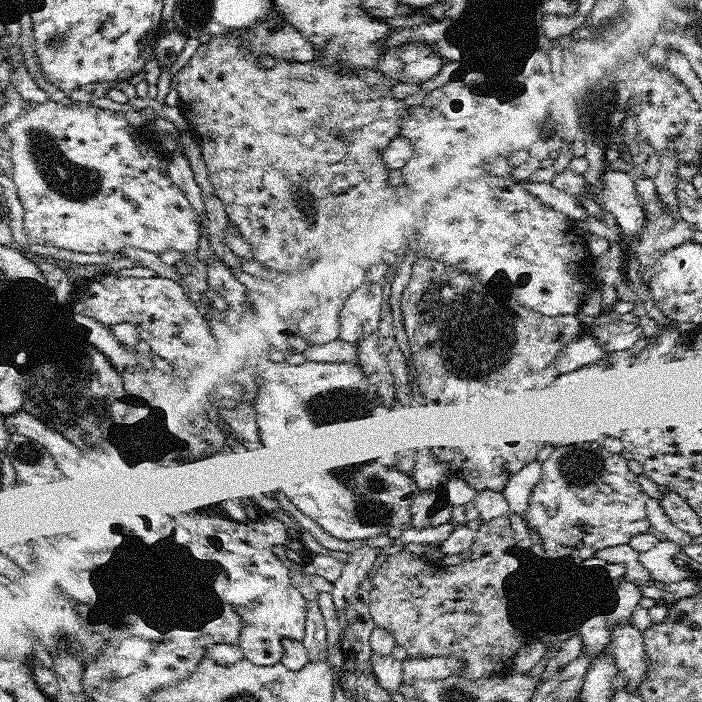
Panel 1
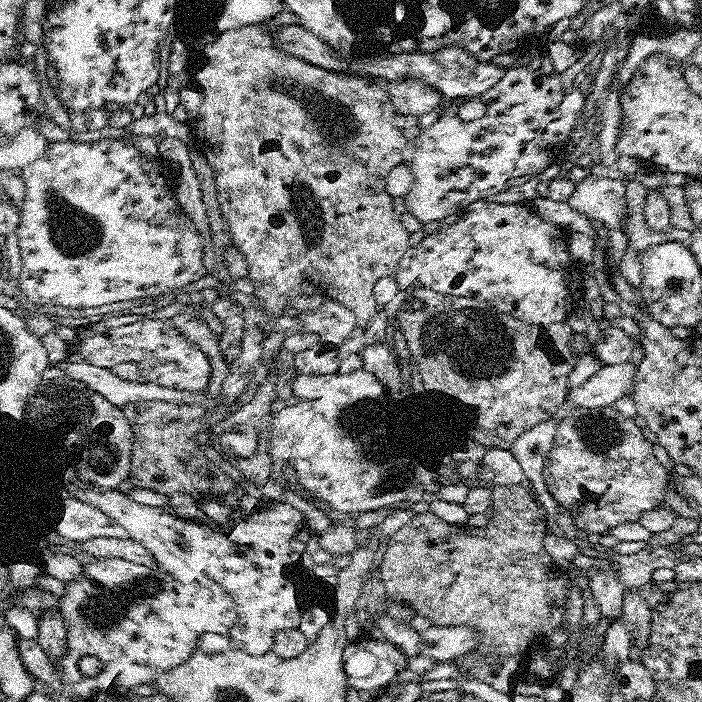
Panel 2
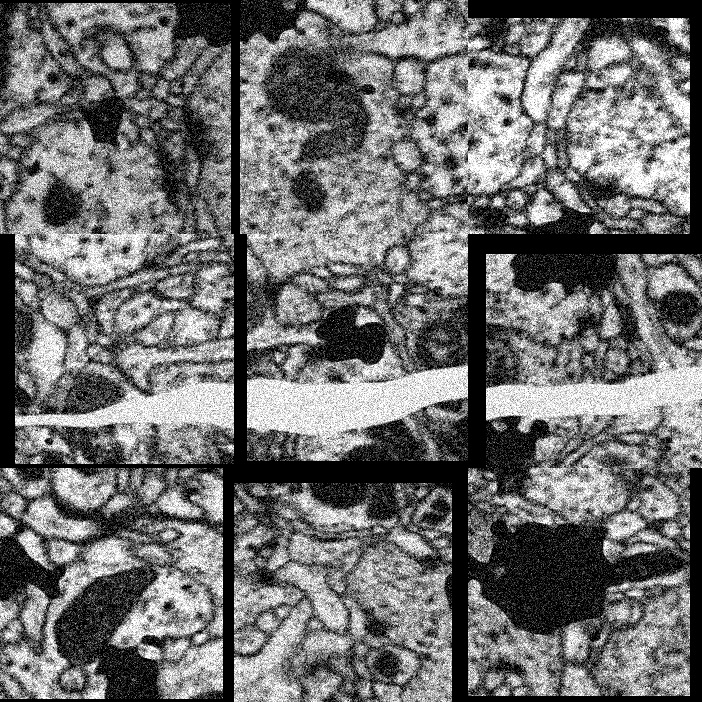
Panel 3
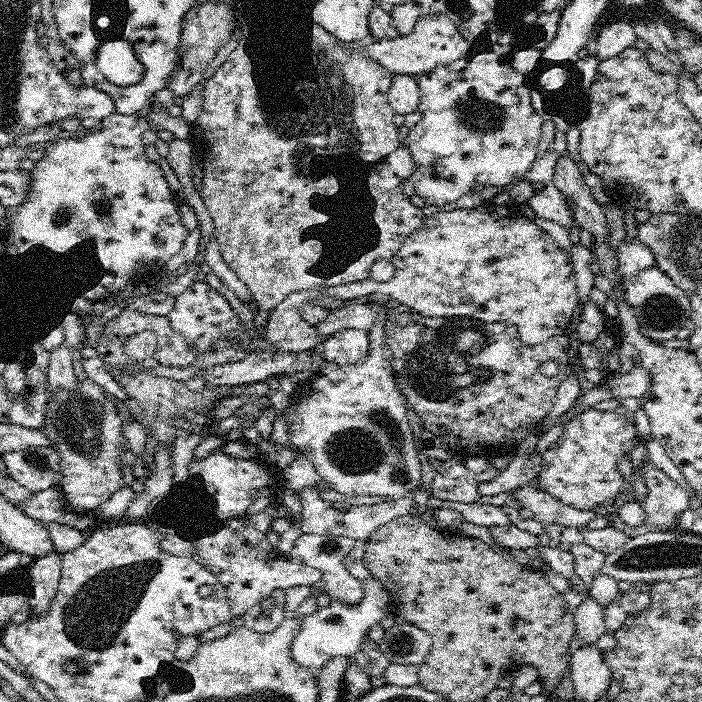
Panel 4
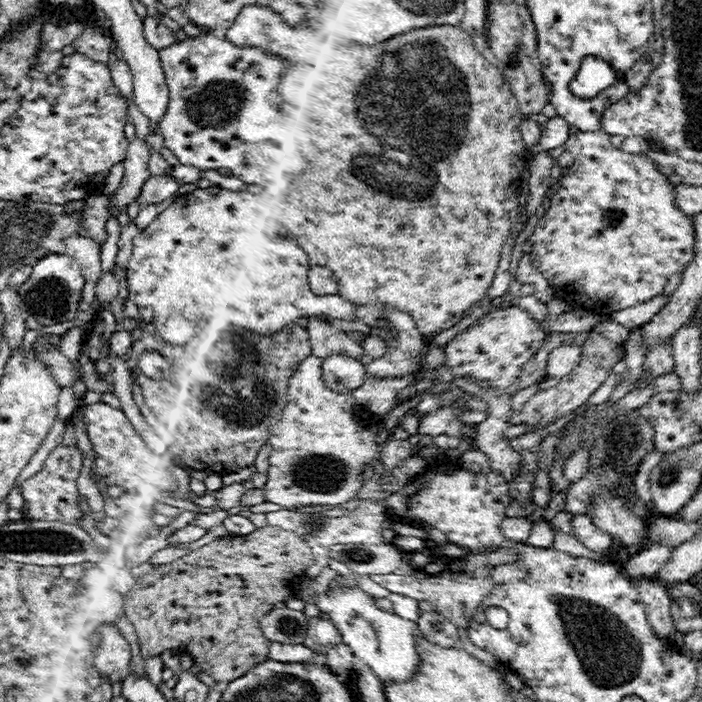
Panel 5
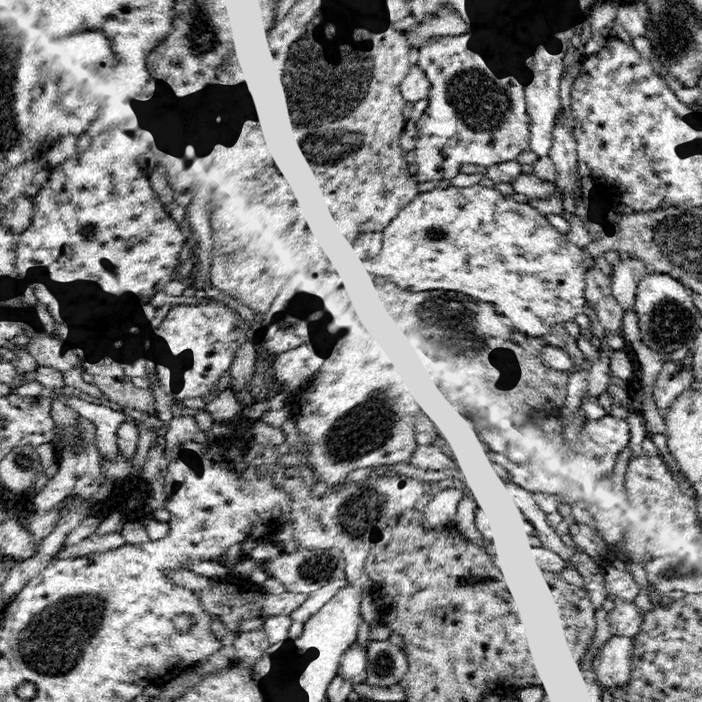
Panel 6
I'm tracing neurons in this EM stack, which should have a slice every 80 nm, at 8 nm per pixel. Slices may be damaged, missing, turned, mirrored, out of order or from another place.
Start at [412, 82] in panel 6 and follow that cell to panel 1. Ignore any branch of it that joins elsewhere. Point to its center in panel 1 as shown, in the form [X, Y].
[413, 64]

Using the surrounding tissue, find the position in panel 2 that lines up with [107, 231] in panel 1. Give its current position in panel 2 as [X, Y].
[107, 283]

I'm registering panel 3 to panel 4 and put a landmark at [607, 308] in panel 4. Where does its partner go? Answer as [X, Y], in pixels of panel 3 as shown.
[623, 306]

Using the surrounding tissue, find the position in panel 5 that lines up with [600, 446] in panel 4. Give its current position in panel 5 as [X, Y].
[105, 442]

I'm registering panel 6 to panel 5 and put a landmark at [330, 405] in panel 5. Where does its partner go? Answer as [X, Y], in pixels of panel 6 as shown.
[340, 366]

